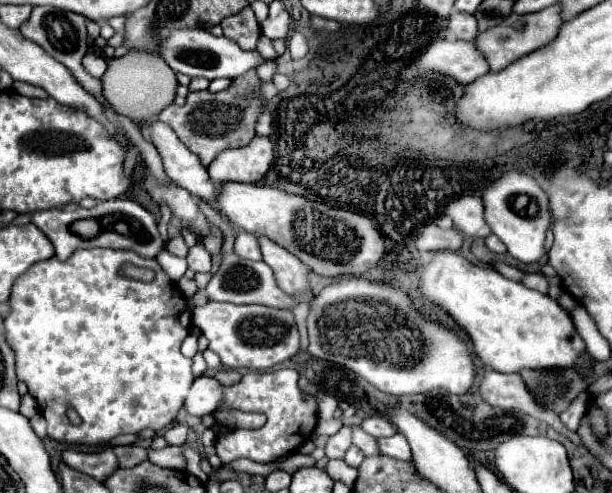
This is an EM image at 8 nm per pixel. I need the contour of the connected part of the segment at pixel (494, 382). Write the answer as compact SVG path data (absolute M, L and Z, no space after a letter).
M485 372L481 382L481 396L485 402L495 404L505 410L521 410L529 416L533 416L539 422L545 422L565 438L569 438L573 444L581 446L581 438L577 432L571 432L565 428L565 424L559 420L555 412L551 412L547 406L539 404L533 394L525 388L525 382L519 374L501 374L501 372Z

